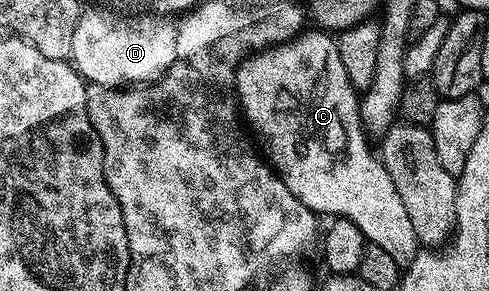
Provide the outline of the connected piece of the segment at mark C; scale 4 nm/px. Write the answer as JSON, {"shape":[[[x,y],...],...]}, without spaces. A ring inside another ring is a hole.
{"shape":[[[302,31],[289,41],[262,48],[242,60],[237,66],[235,82],[240,112],[248,128],[261,136],[268,164],[299,203],[318,215],[333,213],[329,215],[334,218],[346,217],[363,231],[368,244],[383,247],[400,267],[409,265],[419,251],[415,227],[411,227],[411,219],[403,207],[403,199],[399,199],[399,191],[395,191],[395,183],[391,183],[391,175],[387,175],[374,150],[372,153],[365,146],[367,134],[361,127],[358,90],[347,79],[336,40],[325,31],[309,32]]]}

